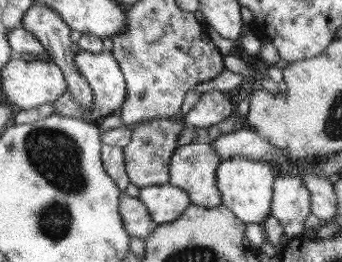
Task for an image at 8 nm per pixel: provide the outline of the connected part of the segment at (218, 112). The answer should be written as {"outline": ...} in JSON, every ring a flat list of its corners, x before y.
{"outline":[[217,90,206,91,201,94,194,108,182,118,190,130,197,127,208,128,233,115,234,107,226,93]]}

